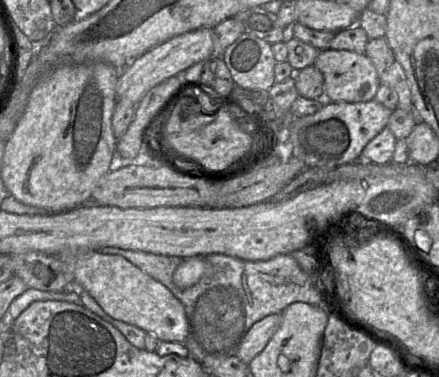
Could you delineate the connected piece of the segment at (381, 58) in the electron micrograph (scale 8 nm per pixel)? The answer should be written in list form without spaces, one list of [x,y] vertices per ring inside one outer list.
[[[385,37],[369,39],[365,54],[374,64],[380,83],[386,84],[396,91],[397,108],[414,112],[411,90],[405,71]]]

